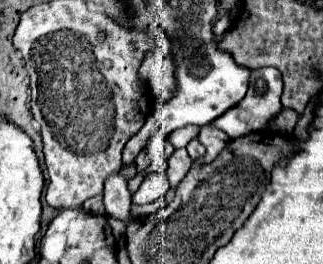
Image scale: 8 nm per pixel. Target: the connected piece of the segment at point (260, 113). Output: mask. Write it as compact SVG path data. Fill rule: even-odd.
M260 68L251 70L249 89L245 97L237 104L237 106L229 109L222 116L212 122L212 126L216 126L226 132L230 138L238 138L244 135L252 134L256 130L266 128L266 124L276 118L282 110L282 74L276 68Z

